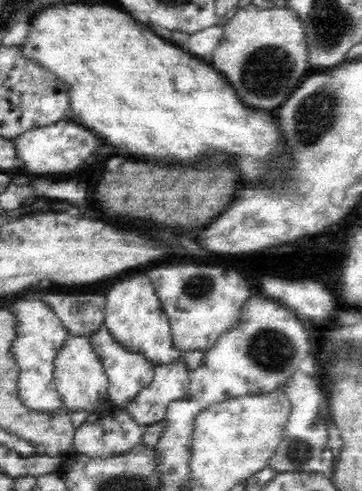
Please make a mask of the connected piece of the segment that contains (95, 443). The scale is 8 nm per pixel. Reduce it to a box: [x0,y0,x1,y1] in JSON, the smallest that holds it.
[72,411,141,459]

